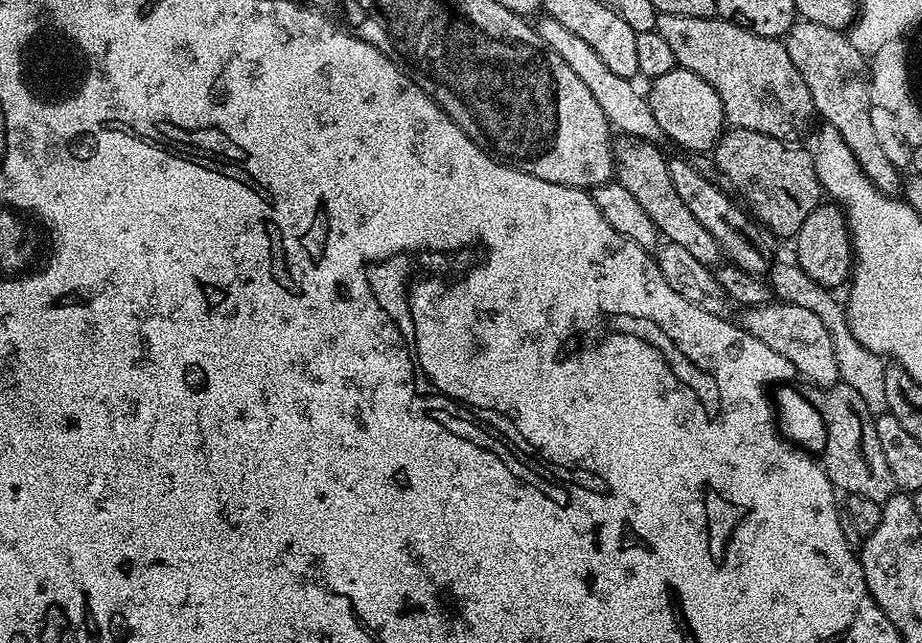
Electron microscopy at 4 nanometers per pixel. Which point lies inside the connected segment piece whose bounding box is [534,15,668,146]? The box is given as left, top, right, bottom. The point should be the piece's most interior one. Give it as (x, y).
(628, 110)

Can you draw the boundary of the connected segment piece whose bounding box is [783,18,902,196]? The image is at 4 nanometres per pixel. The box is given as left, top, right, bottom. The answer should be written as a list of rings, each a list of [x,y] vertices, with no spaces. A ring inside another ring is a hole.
[[[797,19],[786,36],[783,37],[786,46],[786,54],[790,54],[790,62],[802,74],[802,82],[806,82],[806,90],[810,90],[810,98],[816,107],[815,115],[824,119],[823,123],[829,128],[838,130],[842,134],[842,142],[850,146],[854,158],[859,162],[860,169],[874,182],[878,190],[882,190],[887,196],[896,196],[902,188],[902,174],[889,162],[886,153],[882,151],[882,142],[878,142],[878,134],[874,131],[874,125],[870,122],[870,110],[873,105],[872,83],[869,80],[869,61],[849,42],[847,35],[838,29],[830,29],[829,26],[819,25],[817,22],[805,19]]]

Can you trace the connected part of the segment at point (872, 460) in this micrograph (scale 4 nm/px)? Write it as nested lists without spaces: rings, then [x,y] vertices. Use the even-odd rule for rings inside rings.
[[[837,382],[832,387],[823,389],[821,396],[824,397],[818,400],[818,407],[828,424],[828,441],[822,453],[828,481],[848,496],[861,496],[883,502],[897,495],[894,474],[890,474],[882,442],[878,442],[876,416],[868,409],[866,402],[862,402],[862,394],[858,394],[858,390],[848,384]]]

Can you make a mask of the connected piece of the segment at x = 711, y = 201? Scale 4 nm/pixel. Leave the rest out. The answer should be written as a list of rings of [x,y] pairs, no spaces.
[[[669,159],[668,169],[670,182],[674,182],[674,190],[678,190],[682,202],[686,202],[686,207],[690,209],[690,214],[694,214],[694,218],[698,218],[698,222],[702,222],[702,226],[706,226],[710,234],[714,234],[721,253],[742,270],[757,274],[767,273],[770,259],[764,253],[764,244],[760,241],[761,229],[754,223],[753,217],[727,191],[724,193],[706,173],[699,172],[690,161]]]

